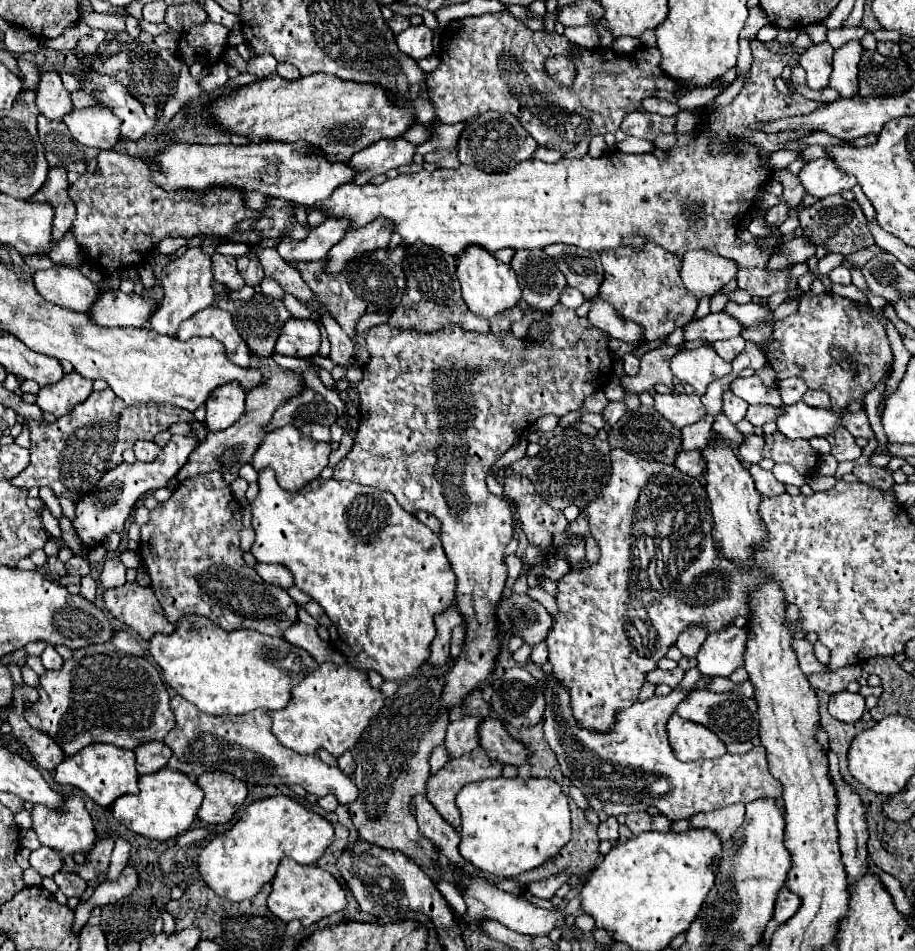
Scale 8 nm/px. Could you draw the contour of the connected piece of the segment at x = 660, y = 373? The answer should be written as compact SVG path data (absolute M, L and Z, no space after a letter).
M685 342L679 344L679 346L671 346L671 344L665 344L661 348L653 348L649 352L643 354L641 358L641 370L637 376L625 376L623 370L621 370L621 360L617 362L617 372L621 374L621 382L627 390L627 396L625 396L625 404L629 406L629 410L635 410L639 408L639 400L637 400L637 394L643 392L643 390L653 390L657 384L665 384L669 388L673 388L671 384L671 370L669 370L669 362L671 358L681 352L685 348Z

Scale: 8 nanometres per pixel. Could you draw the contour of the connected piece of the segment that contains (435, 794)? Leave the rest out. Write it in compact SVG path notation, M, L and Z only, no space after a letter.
M475 748L473 752L469 754L463 754L459 758L453 758L445 768L441 768L437 774L429 776L427 780L427 798L429 802L437 808L437 812L455 828L461 826L461 816L459 816L459 808L455 804L455 796L457 792L469 784L469 782L475 782L475 780L485 780L485 778L497 778L501 776L501 770L503 770L503 764L501 762L495 762L491 758L487 758L487 754L483 752L483 748Z

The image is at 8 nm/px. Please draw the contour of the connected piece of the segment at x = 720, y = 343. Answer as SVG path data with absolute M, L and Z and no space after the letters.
M741 336L729 338L729 340L717 340L717 342L713 342L713 348L715 348L715 352L717 352L723 360L733 362L733 360L743 352L745 340L743 340Z

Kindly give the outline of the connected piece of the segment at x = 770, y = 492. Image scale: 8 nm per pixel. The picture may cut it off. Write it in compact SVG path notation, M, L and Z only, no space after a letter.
M753 464L753 466L749 466L749 474L753 476L759 494L763 494L765 498L773 498L773 496L779 496L785 492L785 486L773 476L773 472L765 472L757 464Z

